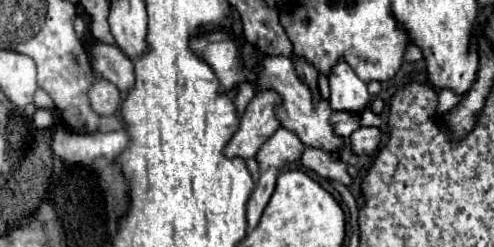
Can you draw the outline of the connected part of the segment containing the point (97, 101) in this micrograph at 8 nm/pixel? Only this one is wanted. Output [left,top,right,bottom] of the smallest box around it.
[88,79,120,115]

